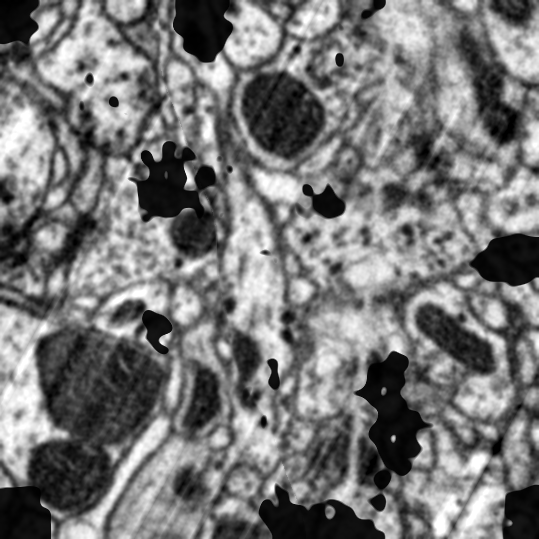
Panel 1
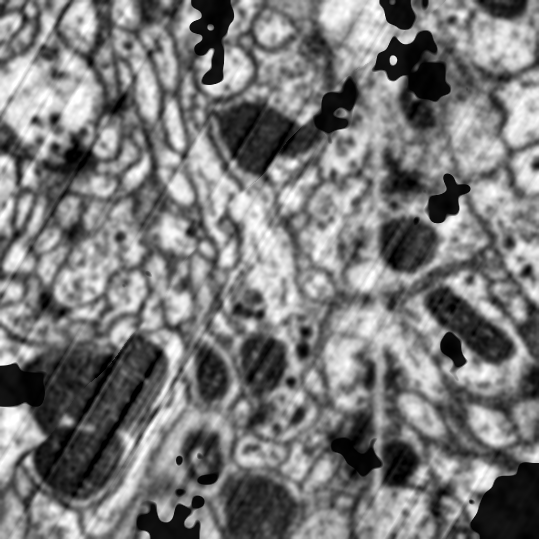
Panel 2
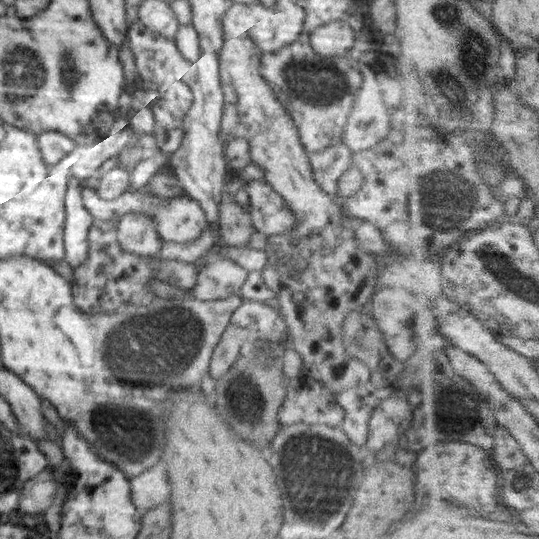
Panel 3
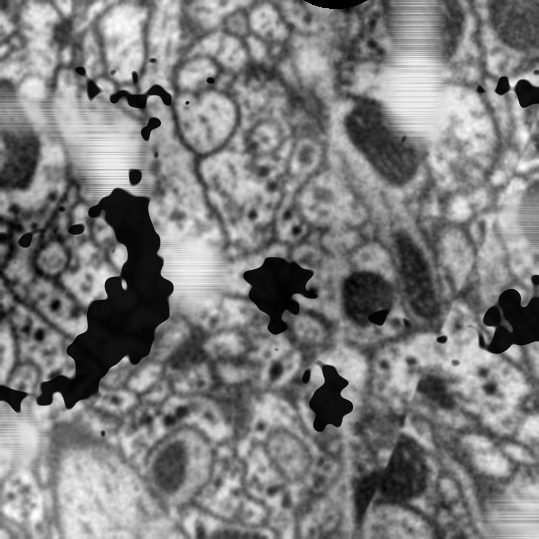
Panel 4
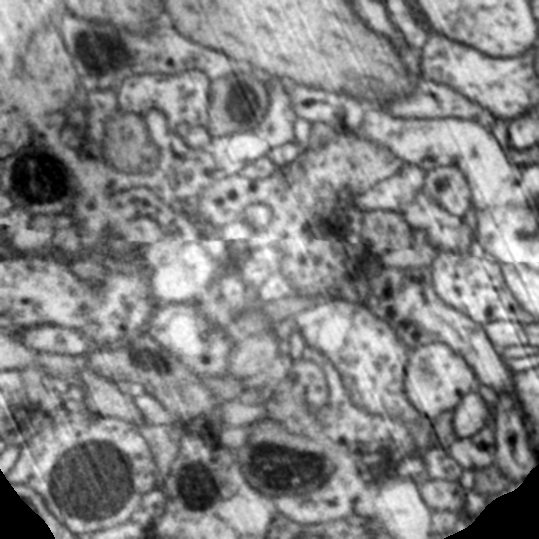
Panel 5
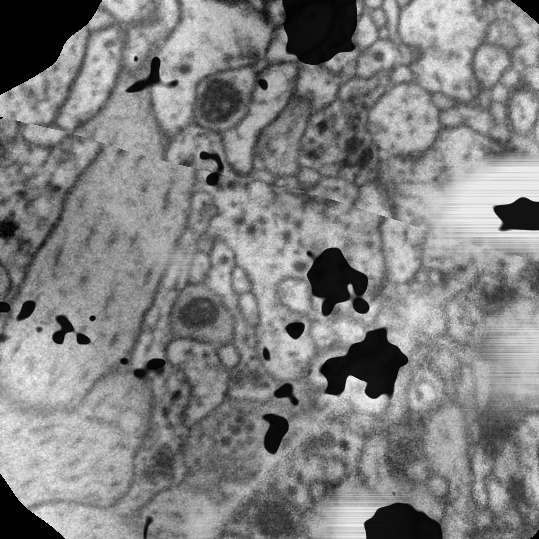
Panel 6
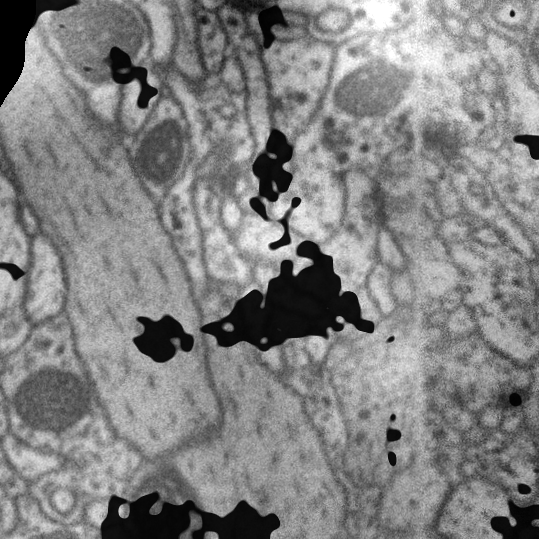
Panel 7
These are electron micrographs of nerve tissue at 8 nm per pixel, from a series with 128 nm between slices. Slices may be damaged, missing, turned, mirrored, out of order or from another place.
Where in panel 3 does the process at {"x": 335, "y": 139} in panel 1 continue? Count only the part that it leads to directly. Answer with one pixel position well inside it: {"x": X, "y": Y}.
{"x": 327, "y": 167}

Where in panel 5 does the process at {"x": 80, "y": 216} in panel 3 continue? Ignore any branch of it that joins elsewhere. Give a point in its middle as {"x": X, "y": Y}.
{"x": 400, "y": 19}

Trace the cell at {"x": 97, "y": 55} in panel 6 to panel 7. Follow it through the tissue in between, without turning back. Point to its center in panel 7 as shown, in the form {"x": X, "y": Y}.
{"x": 46, "y": 291}

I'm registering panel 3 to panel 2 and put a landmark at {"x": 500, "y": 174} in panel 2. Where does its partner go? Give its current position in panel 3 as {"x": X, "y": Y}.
{"x": 532, "y": 123}

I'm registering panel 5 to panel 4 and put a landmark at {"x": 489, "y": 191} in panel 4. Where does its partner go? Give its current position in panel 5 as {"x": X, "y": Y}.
{"x": 168, "y": 496}

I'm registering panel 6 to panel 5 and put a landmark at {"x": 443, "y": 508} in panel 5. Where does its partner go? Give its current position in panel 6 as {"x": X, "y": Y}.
{"x": 537, "y": 98}

